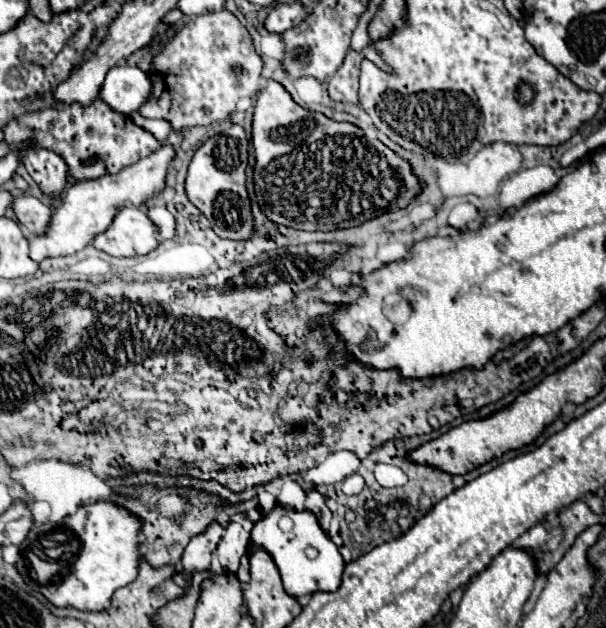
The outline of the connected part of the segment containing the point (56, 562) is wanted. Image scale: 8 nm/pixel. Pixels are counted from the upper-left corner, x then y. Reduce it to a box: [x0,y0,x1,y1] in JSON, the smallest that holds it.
[16,502,142,612]

